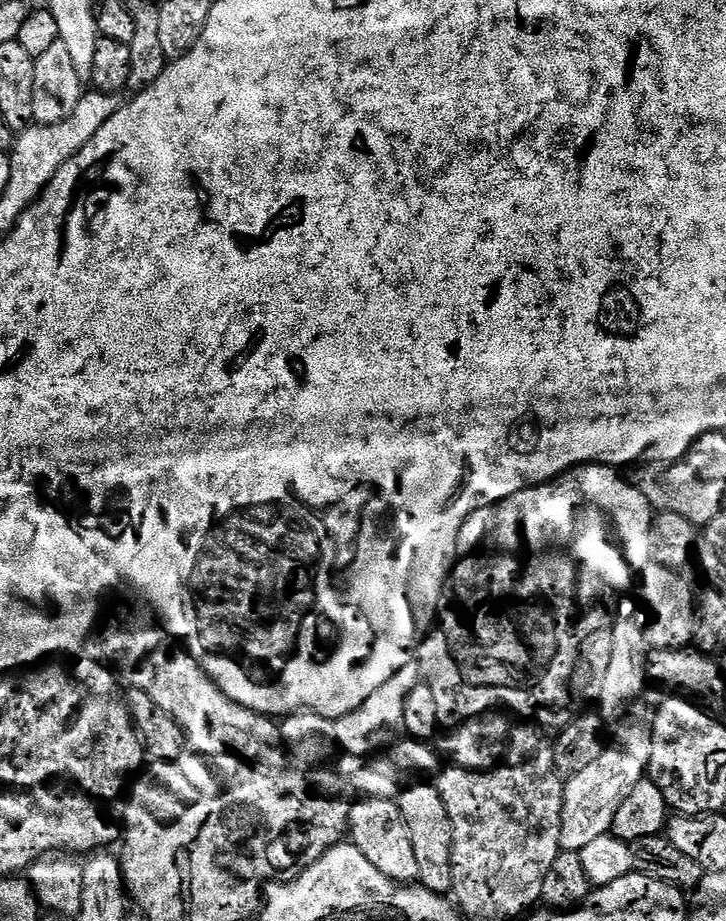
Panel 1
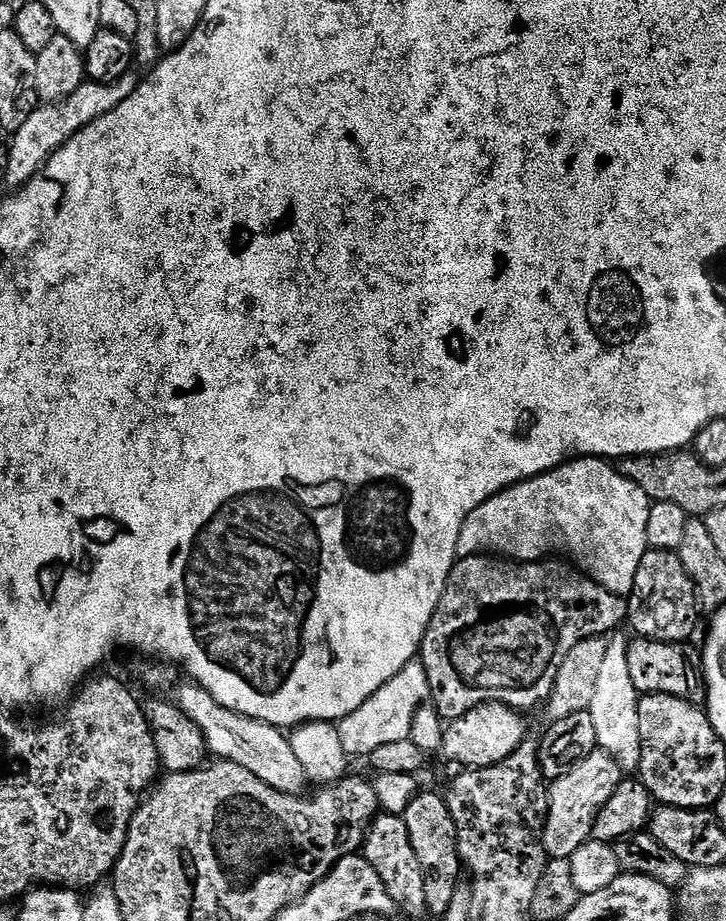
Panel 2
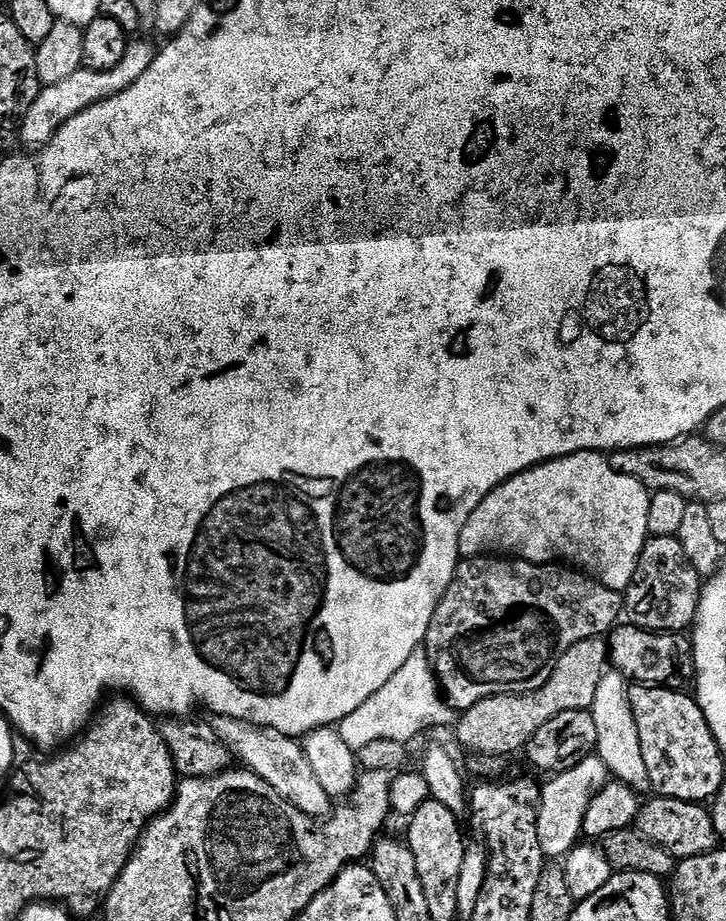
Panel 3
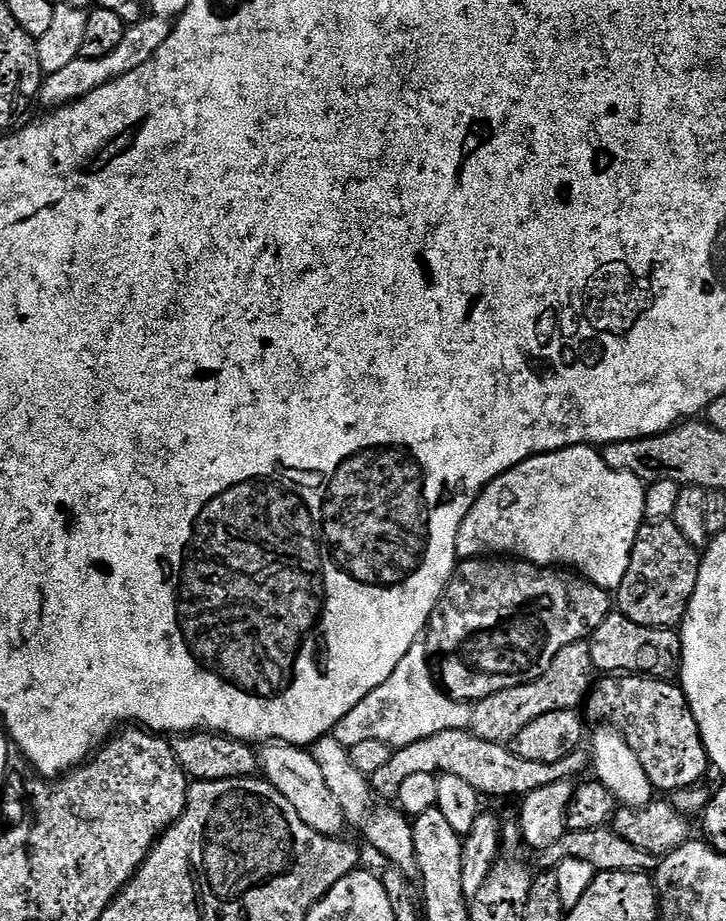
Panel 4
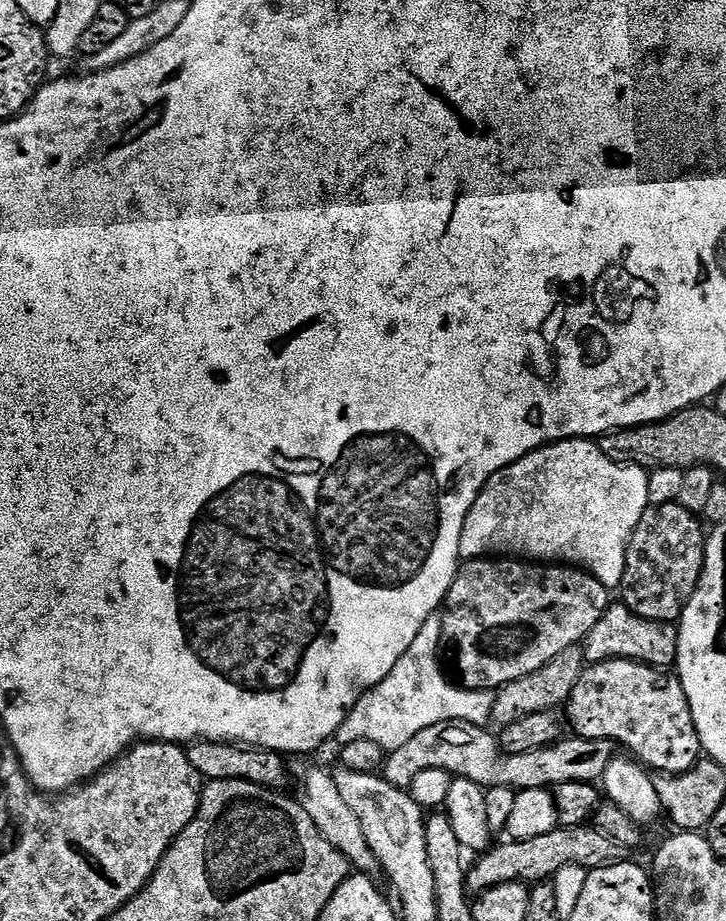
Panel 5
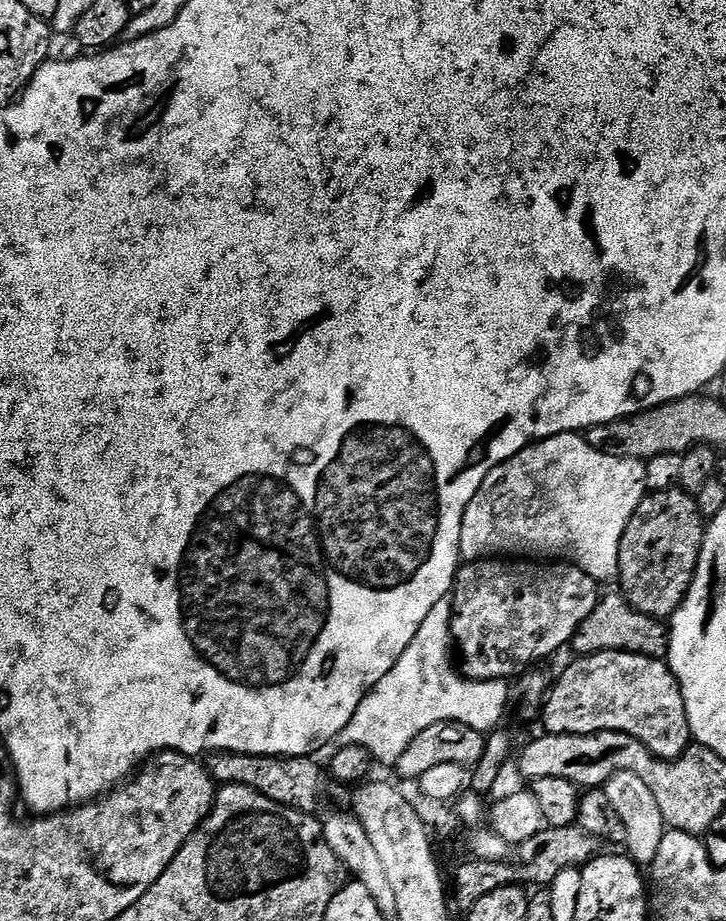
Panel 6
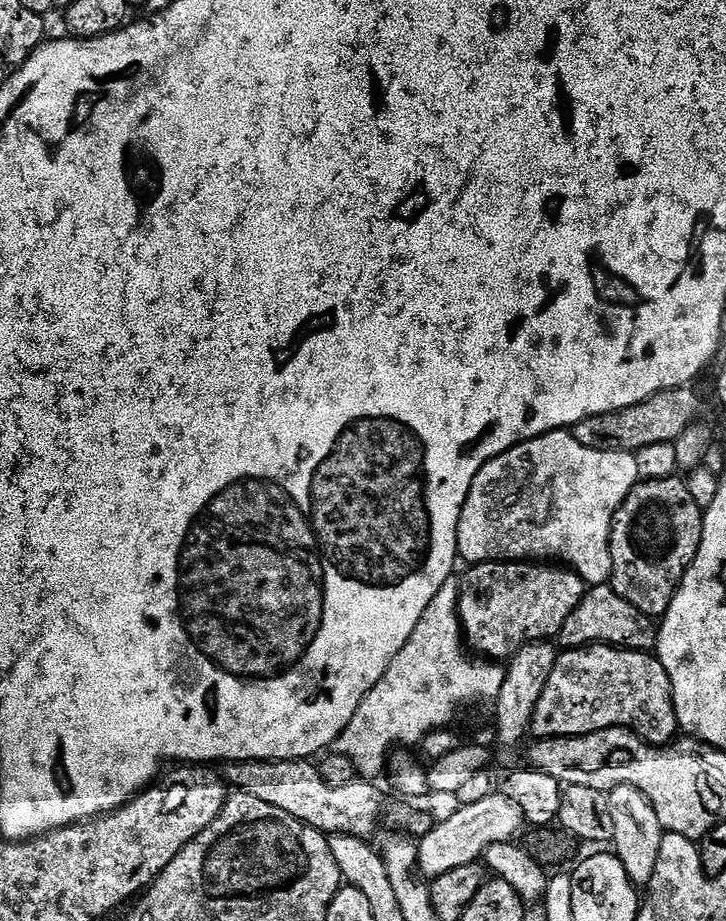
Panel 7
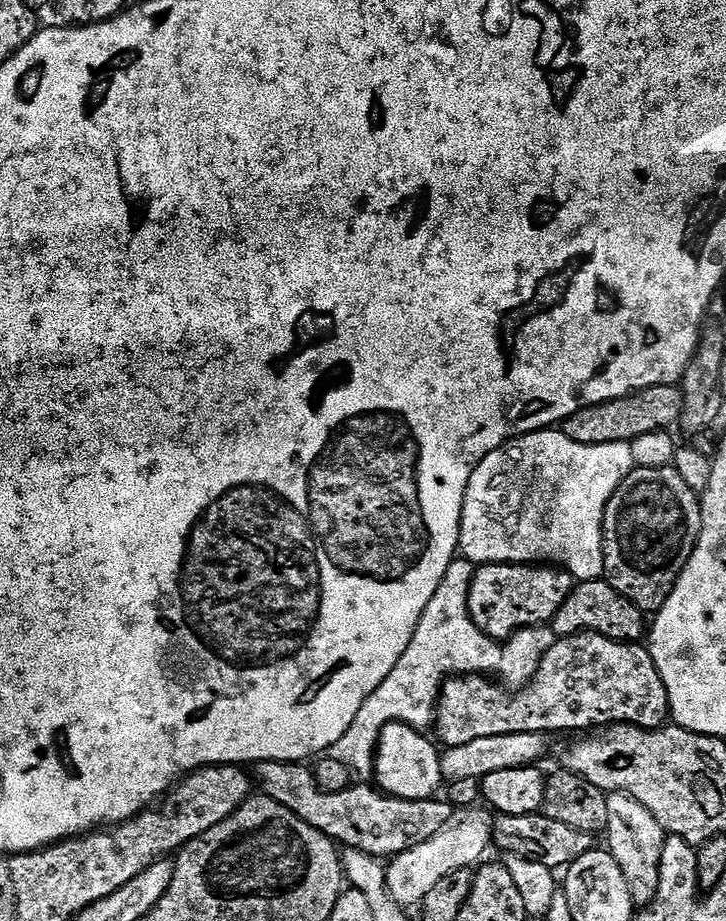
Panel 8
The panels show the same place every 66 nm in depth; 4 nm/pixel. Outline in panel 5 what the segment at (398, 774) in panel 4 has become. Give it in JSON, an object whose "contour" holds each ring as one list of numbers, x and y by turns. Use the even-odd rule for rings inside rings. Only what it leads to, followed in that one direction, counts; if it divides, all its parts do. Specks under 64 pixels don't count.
{"contour":[[451,720,450,722,438,722,438,726,426,726,426,730,421,730,419,734,414,734,414,738,410,738,410,742,406,742,406,746,398,746,398,750,387,753,386,759,382,764,382,776,383,779,387,780,389,784,397,786,410,786,414,782,414,778,418,778,418,774,422,774,422,770,442,770,447,772,449,776,453,778,459,778,462,780,469,780,475,784,480,785,481,788,487,790,494,787,508,787,515,790,525,792,531,788,543,788,545,790,551,789,557,784,569,784,571,780,574,782,582,782,587,784,589,782,596,782,601,779,604,771,607,768,607,764,613,760,614,749,613,741,610,740,581,740,579,738,571,738,572,740,566,740,566,738,560,738,556,743,546,745,545,748,528,750,526,753,514,754,513,756,507,756,500,751,498,740,495,735,488,733,487,727,479,724,471,724,470,722,462,722,461,720]]}

